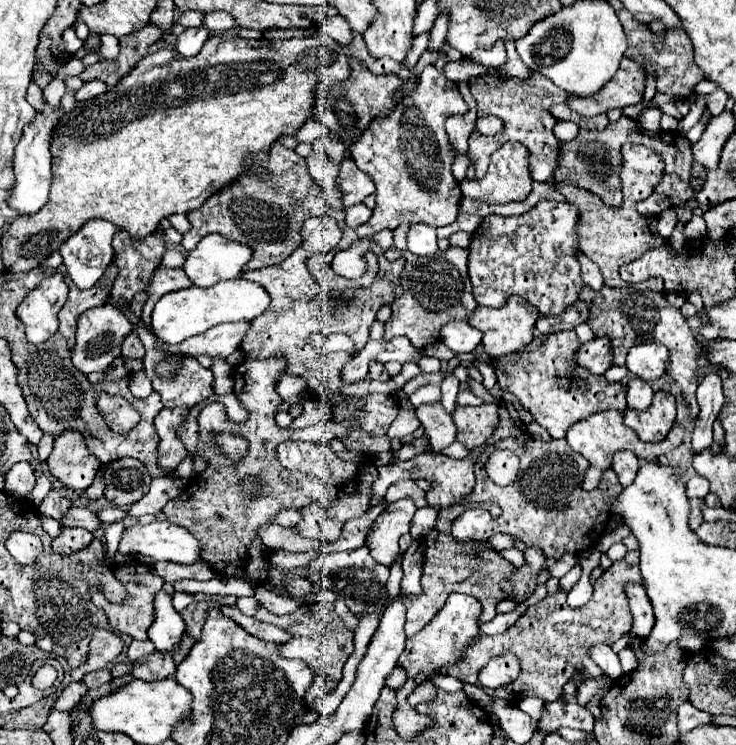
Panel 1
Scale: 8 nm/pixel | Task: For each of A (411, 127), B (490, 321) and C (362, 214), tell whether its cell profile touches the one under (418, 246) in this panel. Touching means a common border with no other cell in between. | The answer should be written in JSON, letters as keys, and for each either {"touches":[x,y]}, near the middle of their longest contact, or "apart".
{"A":{"touches":[425,224]},"B":"apart","C":"apart"}

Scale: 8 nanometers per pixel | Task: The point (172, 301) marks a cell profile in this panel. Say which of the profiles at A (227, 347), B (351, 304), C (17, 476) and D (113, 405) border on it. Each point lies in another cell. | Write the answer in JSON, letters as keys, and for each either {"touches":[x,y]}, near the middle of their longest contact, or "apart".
{"A":{"touches":[212,327]},"B":{"touches":[265,290]},"C":"apart","D":"apart"}

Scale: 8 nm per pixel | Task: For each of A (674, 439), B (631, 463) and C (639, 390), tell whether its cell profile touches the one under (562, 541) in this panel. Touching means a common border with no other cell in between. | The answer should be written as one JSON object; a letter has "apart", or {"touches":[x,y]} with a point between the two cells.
{"A":{"touches":[587,469]},"B":{"touches":[617,476]},"C":"apart"}

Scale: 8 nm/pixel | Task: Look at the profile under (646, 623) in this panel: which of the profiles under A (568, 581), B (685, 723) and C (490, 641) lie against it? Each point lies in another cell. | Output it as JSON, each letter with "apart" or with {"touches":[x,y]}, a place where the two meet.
{"A":"apart","B":"apart","C":{"touches":[628,601]}}

